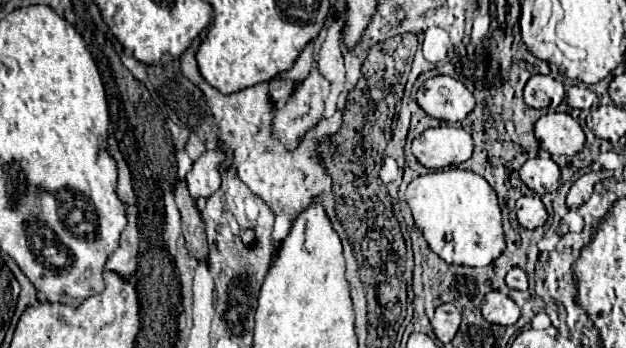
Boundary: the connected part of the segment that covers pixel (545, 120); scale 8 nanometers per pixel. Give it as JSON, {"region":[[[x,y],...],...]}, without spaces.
{"region":[[[545,114],[539,118],[535,138],[549,154],[577,154],[585,144],[581,126],[569,114]]]}

